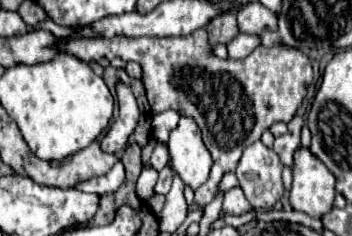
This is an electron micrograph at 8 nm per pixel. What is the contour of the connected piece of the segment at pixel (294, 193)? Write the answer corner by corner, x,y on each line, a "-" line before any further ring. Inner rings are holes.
302,145
294,151
292,173
294,181
290,189
290,205
296,211
320,219
320,215
332,209
336,193
334,175
308,147

